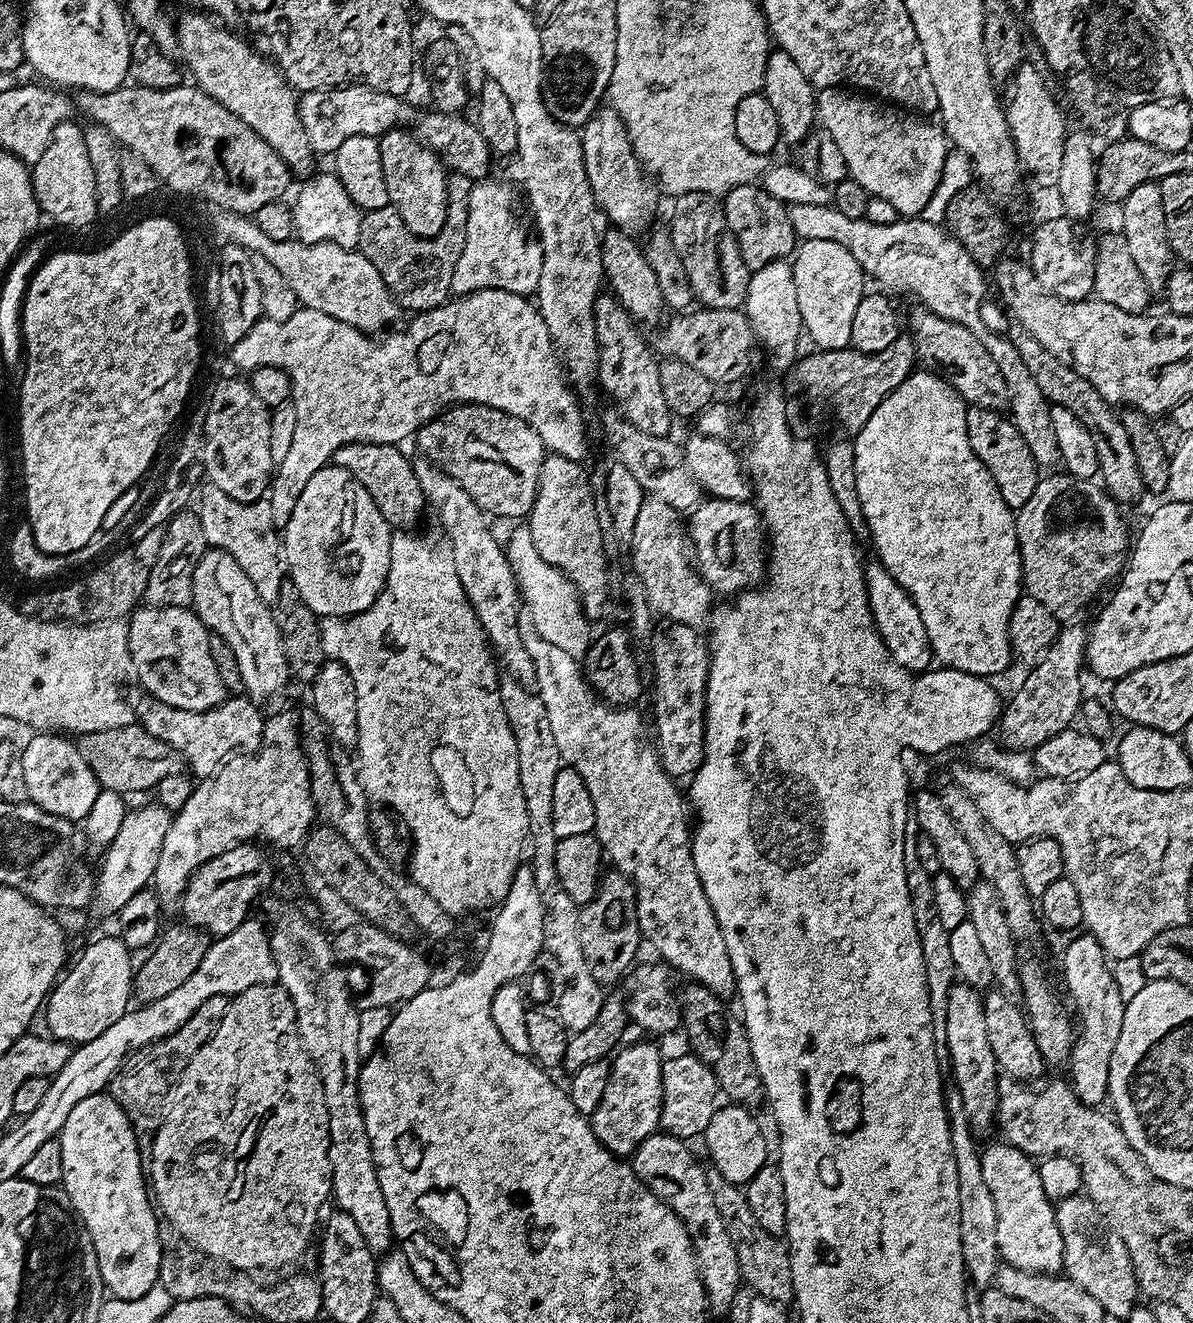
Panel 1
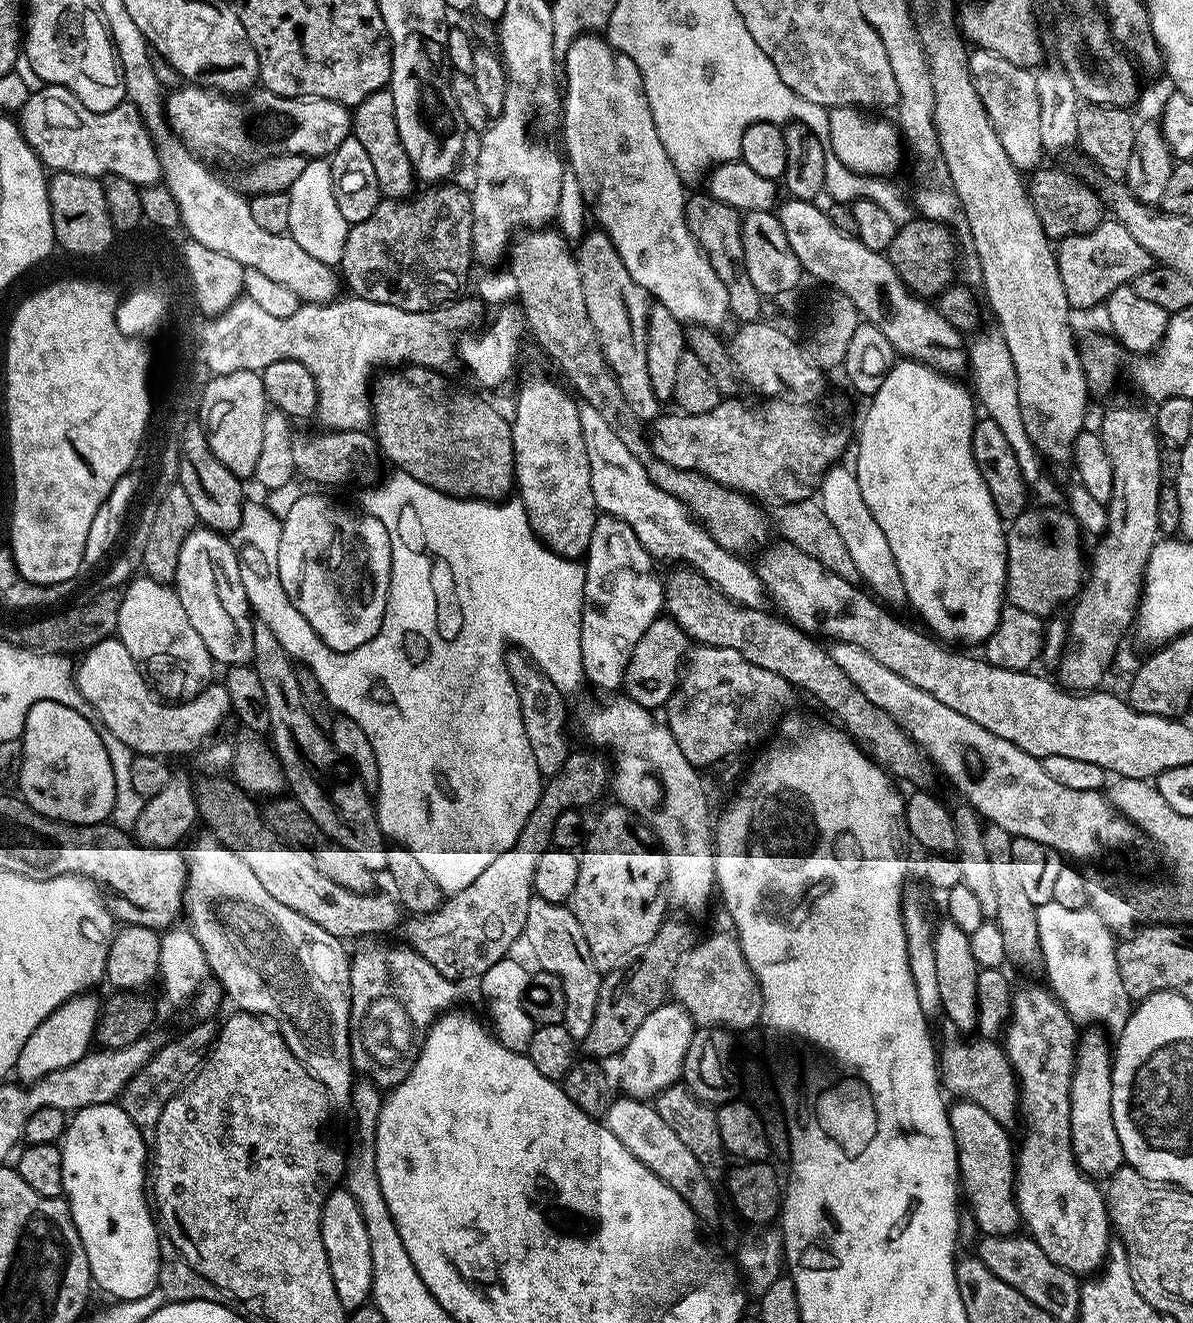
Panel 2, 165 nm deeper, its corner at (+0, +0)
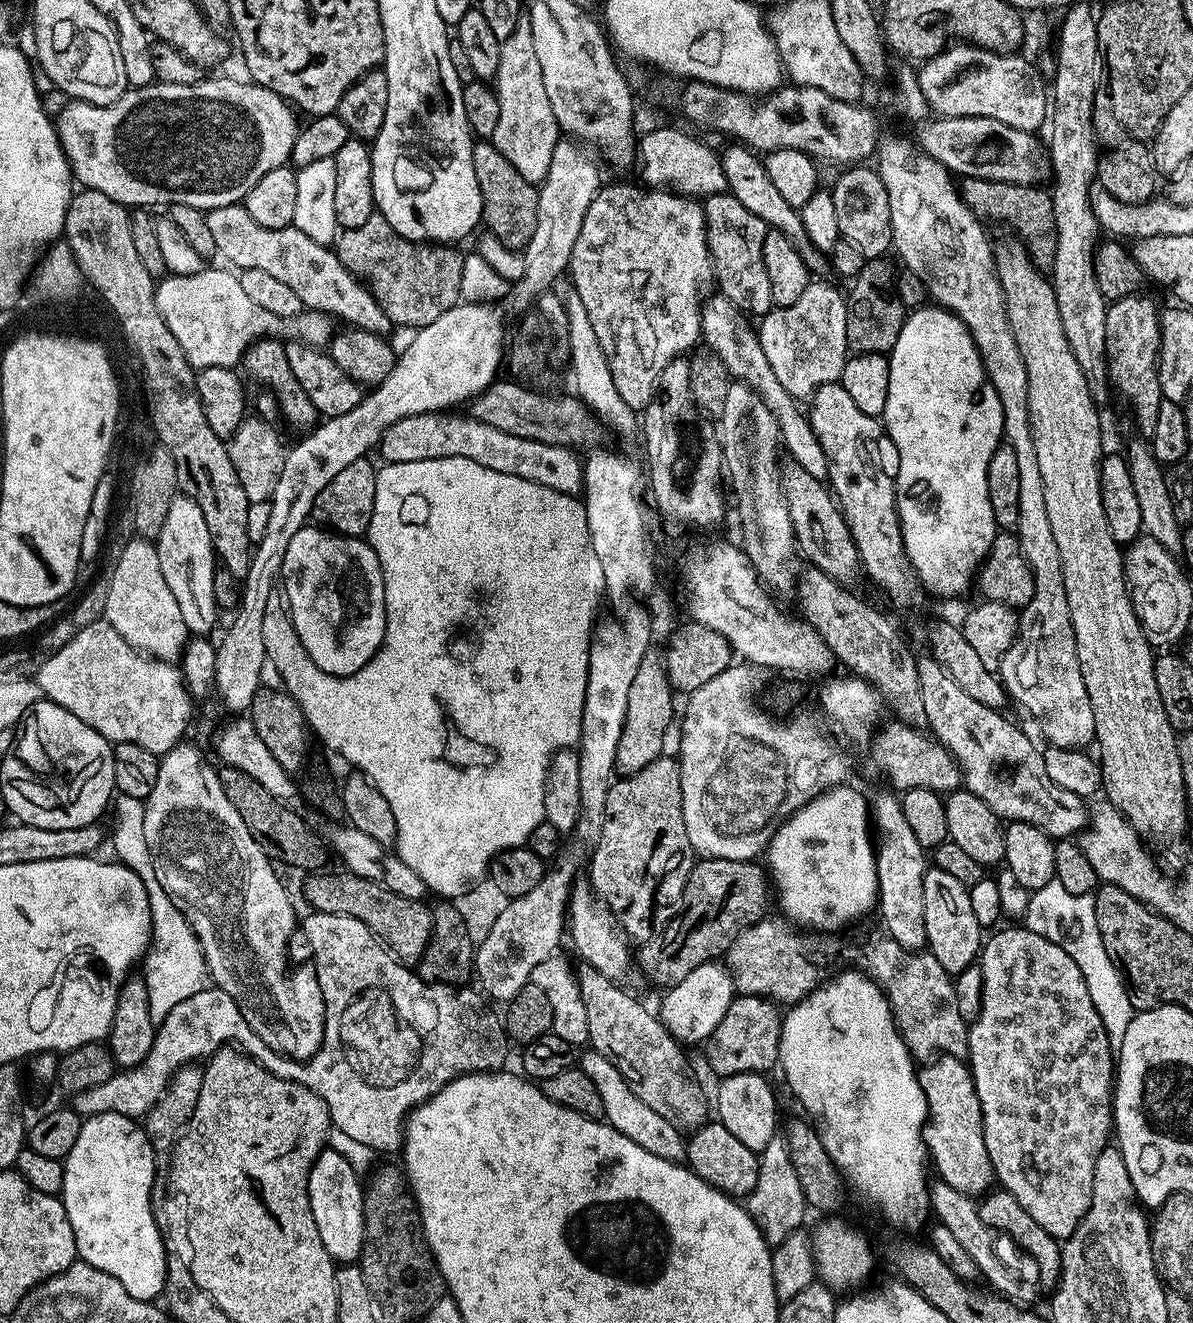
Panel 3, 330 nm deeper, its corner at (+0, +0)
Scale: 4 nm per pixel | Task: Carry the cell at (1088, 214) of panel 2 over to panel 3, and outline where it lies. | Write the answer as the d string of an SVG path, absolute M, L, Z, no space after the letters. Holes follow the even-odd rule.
M968 178L959 185L958 191L977 220L1005 220L1016 231L1015 239L1024 245L1032 265L1041 270L1051 269L1055 258L1056 230L1052 198L1045 189L1043 192L1040 186Z

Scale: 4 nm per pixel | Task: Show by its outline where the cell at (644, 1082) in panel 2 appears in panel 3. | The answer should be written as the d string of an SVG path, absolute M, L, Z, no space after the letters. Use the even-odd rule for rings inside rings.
M711 962L698 966L677 984L667 989L664 1001L658 1007L658 1015L667 1026L669 1034L679 1040L681 1045L703 1045L710 1034L714 1034L714 1026L722 1022L726 1010L730 1010L730 1002L734 995L732 973L720 962Z

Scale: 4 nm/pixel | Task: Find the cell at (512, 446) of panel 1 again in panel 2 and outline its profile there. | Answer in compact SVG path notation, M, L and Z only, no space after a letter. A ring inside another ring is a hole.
M403 365L379 373L370 388L372 432L377 447L397 471L410 474L423 485L456 499L500 502L515 487L515 456L511 421L484 399L464 392L452 393L437 369Z

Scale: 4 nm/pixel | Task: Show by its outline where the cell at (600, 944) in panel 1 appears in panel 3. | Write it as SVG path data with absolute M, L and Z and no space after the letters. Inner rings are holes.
M661 754L650 766L610 786L602 834L590 853L587 879L633 941L643 942L655 936L662 922L669 919L671 908L681 903L693 856L682 818L679 759Z

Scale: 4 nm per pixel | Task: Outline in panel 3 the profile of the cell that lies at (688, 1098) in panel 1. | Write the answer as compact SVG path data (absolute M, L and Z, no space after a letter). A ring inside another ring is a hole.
M733 995L730 1010L726 1010L722 1022L714 1026L714 1034L710 1034L702 1045L704 1056L716 1078L747 1072L771 1073L771 1068L777 1067L780 1058L781 1019L781 1009L771 999Z

